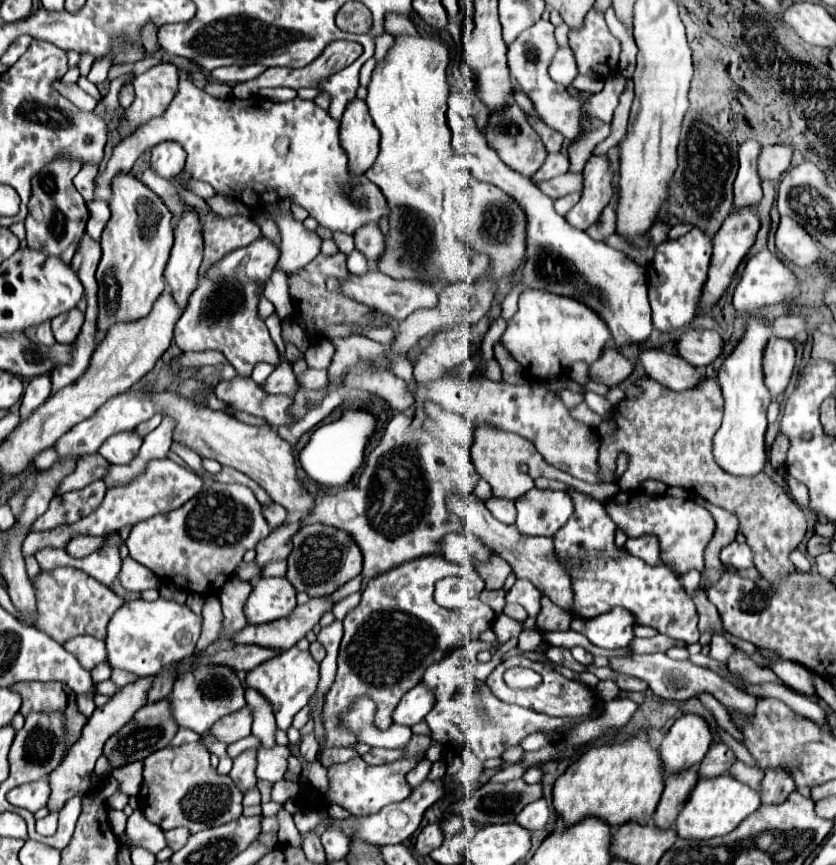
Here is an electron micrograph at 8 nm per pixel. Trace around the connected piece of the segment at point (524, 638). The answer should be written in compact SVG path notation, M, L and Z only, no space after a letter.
M522 631L522 633L520 633L520 643L518 643L518 647L520 647L522 651L538 653L538 651L540 651L540 645L542 645L542 637L540 637L536 631Z

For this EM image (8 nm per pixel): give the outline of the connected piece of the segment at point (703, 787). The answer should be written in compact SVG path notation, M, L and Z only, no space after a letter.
M724 773L710 779L700 779L676 819L676 831L682 839L712 839L734 831L748 815L760 807L760 793L750 785L738 781L734 775Z

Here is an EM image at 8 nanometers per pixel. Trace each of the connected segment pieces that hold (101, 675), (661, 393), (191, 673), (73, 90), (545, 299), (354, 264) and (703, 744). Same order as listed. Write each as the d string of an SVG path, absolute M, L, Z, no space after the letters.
M106 661L104 663L100 663L100 665L96 665L92 671L92 681L98 685L98 683L102 683L102 681L106 681L106 679L110 679L110 667L106 667Z
M648 377L638 379L634 385L640 387L642 393L638 397L624 397L620 403L616 403L616 407L612 411L614 431L610 435L604 435L600 441L598 465L602 467L602 471L604 471L602 475L606 475L606 481L614 481L614 479L610 479L610 475L616 469L616 459L620 453L626 453L628 467L624 471L624 489L638 489L638 485L642 481L658 479L658 481L666 483L668 487L682 487L682 489L694 491L700 497L704 497L706 501L710 501L718 507L726 507L728 511L734 511L740 519L740 533L746 537L746 543L750 543L750 547L754 547L754 555L756 555L754 565L760 571L760 575L764 579L768 579L770 583L778 583L778 581L784 581L786 577L794 575L796 565L790 561L790 553L804 539L806 513L790 499L790 495L786 495L784 487L774 483L772 479L768 479L768 475L762 473L756 477L736 477L736 475L726 473L714 461L712 437L722 423L722 411L724 411L724 399L722 399L716 377L706 377L696 387L680 391L680 393L670 391L656 381L650 381Z
M190 665L182 675L178 675L168 699L174 723L199 735L210 730L220 717L234 713L246 705L244 687L234 675L234 669L226 665Z
M58 81L58 83L54 83L56 87L58 87L58 91L64 95L64 97L68 97L80 111L94 111L94 107L96 107L96 99L94 97L90 97L90 95L86 95L78 85L74 85L74 87L66 87L66 85L62 85L62 81Z
M524 291L518 303L518 313L510 319L502 343L512 357L524 367L524 371L536 379L562 375L574 361L594 363L602 347L610 341L610 331L598 315L592 315L588 307L562 299L558 295L546 295L544 291Z
M356 249L348 255L348 271L354 275L362 275L362 271L368 271L366 257L362 253L358 253Z
M682 715L674 721L660 745L664 771L682 771L698 765L712 743L712 729L702 715Z

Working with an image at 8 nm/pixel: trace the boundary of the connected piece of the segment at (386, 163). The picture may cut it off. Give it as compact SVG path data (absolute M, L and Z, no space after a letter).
M416 33L416 35L396 35L394 39L394 45L388 49L386 57L376 65L374 73L372 73L372 81L368 85L368 97L366 97L366 103L370 107L370 115L374 119L374 125L378 127L380 131L380 153L378 153L378 159L374 161L374 165L366 171L366 177L374 183L378 183L378 187L382 187L382 193L386 195L388 203L390 203L390 209L392 209L392 217L390 217L390 237L388 237L388 243L386 243L386 251L382 255L382 263L378 263L378 269L390 277L396 277L396 279L420 279L420 281L430 281L430 277L438 277L440 271L438 267L434 265L434 259L432 259L432 243L436 243L436 229L440 225L440 215L442 215L442 191L444 187L436 187L438 185L438 175L442 173L442 161L450 155L454 155L452 147L450 147L450 129L446 127L446 111L448 111L448 95L450 95L450 85L448 85L448 65L450 65L450 53L446 49L446 45L438 39L438 37L432 37L432 35L422 35L422 33Z

